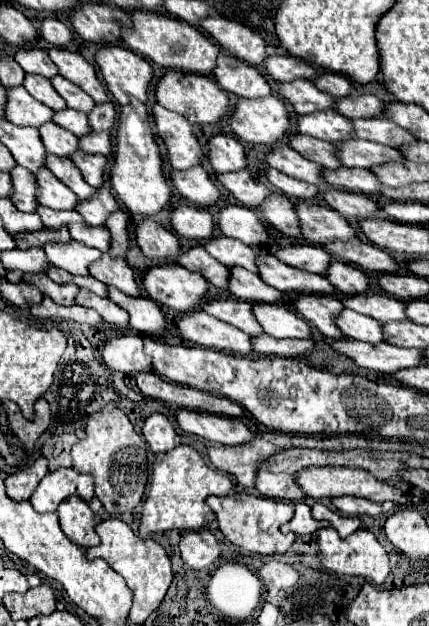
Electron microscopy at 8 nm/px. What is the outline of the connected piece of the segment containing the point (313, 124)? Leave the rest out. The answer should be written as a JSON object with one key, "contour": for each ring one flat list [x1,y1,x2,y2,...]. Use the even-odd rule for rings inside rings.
{"contour":[[316,111,308,115,296,115,296,129,304,135,312,135,330,143,352,139,352,123,338,111]]}

